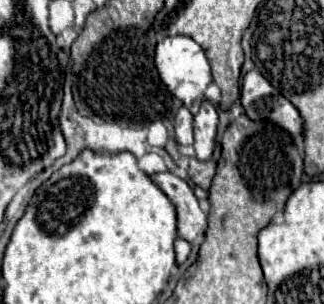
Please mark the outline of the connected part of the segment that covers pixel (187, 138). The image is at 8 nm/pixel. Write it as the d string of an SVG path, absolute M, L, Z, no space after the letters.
M181 107L175 115L175 141L179 145L193 145L193 115L187 107Z

